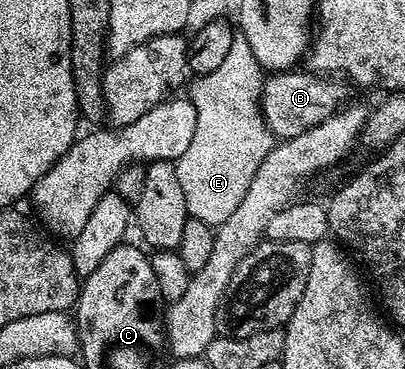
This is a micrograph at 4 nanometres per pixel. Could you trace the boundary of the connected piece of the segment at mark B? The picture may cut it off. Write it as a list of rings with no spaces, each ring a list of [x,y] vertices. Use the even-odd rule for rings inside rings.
[[[299,72],[272,73],[262,85],[263,96],[259,100],[259,108],[263,111],[265,124],[279,140],[301,136],[301,132],[336,114],[348,101],[346,81],[310,72],[295,73]]]

